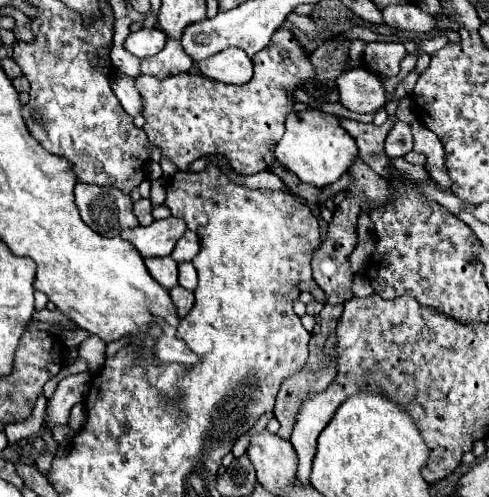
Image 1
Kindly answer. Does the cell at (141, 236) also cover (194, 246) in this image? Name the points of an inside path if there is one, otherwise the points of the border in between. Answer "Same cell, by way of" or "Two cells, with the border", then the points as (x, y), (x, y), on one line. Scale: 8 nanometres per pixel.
Two cells, with the border (171, 256), (172, 251), (175, 249), (176, 243), (180, 240), (180, 237), (184, 236), (184, 233), (187, 230)

